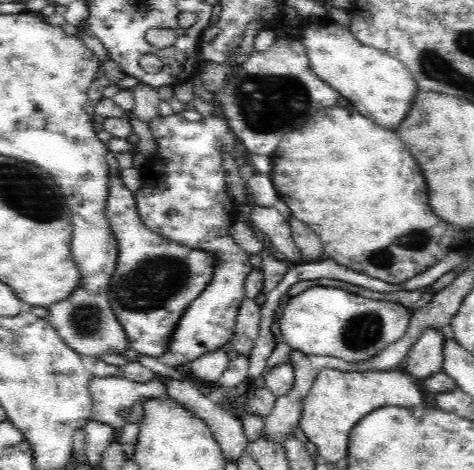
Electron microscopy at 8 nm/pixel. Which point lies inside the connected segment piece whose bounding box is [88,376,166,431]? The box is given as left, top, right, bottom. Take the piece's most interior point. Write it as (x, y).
(110, 395)

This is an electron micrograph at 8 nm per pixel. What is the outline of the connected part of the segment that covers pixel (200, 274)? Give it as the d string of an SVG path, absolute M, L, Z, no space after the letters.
M119 170L110 171L108 178L108 200L106 216L111 224L111 232L117 240L117 265L109 282L109 300L116 318L123 325L134 355L159 357L167 352L174 338L175 328L187 308L212 280L213 256L200 249L186 247L176 241L154 232L145 225L138 212L136 193L131 192L122 182Z

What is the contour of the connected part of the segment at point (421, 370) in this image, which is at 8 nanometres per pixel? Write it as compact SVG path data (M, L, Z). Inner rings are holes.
M428 327L421 337L410 347L408 353L408 362L405 362L402 369L414 379L419 379L420 382L424 378L430 378L434 374L443 371L443 350L444 342L447 338L447 331Z

